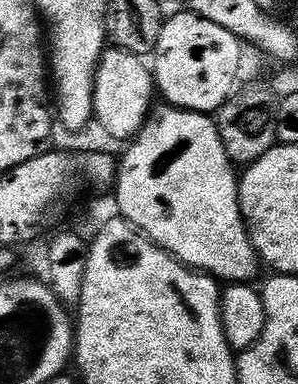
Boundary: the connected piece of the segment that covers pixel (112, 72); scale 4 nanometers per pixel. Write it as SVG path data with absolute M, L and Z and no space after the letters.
M114 47L104 48L103 54L99 56L99 66L95 69L95 83L92 87L92 107L94 109L94 120L105 127L115 138L130 139L138 133L139 128L147 120L152 108L151 93L156 92L152 70L149 68L142 56L138 53L130 53L124 49Z

